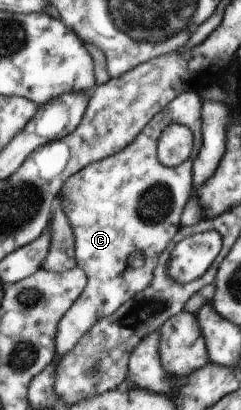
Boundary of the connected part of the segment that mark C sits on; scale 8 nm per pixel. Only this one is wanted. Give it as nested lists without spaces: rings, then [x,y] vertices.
[[[194,91],[180,93],[158,114],[156,126],[145,124],[144,128],[130,141],[126,148],[116,154],[91,162],[69,176],[61,186],[56,202],[67,218],[74,239],[74,256],[77,267],[86,277],[86,284],[80,296],[58,321],[55,330],[56,355],[66,354],[76,341],[98,320],[114,312],[123,302],[144,290],[152,278],[158,255],[180,228],[181,212],[193,194],[191,164],[200,145],[191,146],[189,157],[173,167],[165,167],[157,159],[156,128],[168,125],[201,126],[201,98]]]

